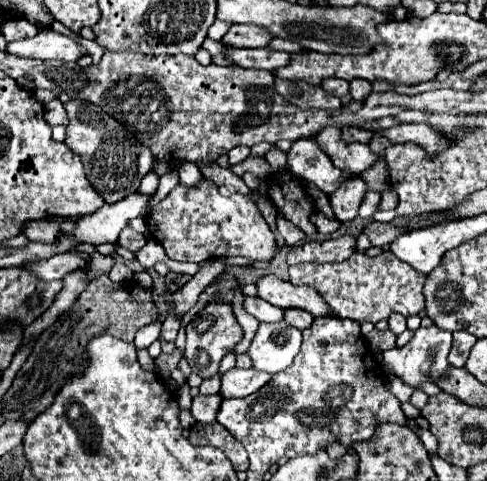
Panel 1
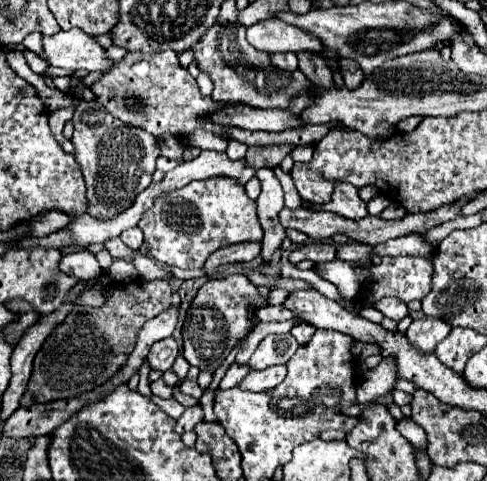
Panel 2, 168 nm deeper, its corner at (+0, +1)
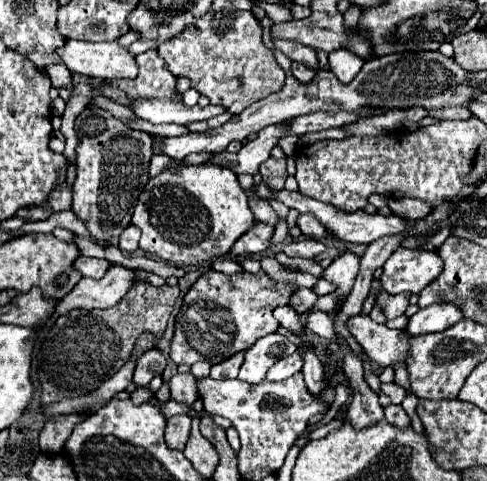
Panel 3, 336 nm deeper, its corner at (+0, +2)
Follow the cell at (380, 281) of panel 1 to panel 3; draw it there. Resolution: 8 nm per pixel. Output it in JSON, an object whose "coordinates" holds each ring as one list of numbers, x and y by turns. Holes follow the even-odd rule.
{"coordinates":[[396,249,392,257,384,263,384,273,380,277,382,287,396,293,420,293,428,283,432,283,442,271,442,259,436,251,420,249]]}

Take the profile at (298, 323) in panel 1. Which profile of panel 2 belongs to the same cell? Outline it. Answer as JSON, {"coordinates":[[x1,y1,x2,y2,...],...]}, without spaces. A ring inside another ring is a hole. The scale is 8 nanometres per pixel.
{"coordinates":[[298,322,298,324,294,324,292,326,292,336,298,340,298,344,306,344,310,338,312,338,312,334,316,332,316,328,312,326,312,324,308,324,308,322]]}

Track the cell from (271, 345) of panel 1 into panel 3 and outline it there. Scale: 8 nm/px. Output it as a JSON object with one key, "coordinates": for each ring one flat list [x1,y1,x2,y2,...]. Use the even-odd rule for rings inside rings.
{"coordinates":[[272,333,258,339,244,355,244,363,240,367,238,379,248,383,260,383,266,377,266,371,288,353,298,349,286,335]]}

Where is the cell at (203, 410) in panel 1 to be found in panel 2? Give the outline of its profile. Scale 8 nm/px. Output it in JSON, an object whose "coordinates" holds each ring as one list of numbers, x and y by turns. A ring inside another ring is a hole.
{"coordinates":[[196,404,196,406,190,406,190,408,186,408,184,410,184,414,180,416,180,420,178,420,178,424,176,424,176,432,178,434,184,434,184,432,188,432,188,430,192,430,198,422,202,422,204,420,204,412,202,412,202,406,200,404]]}

